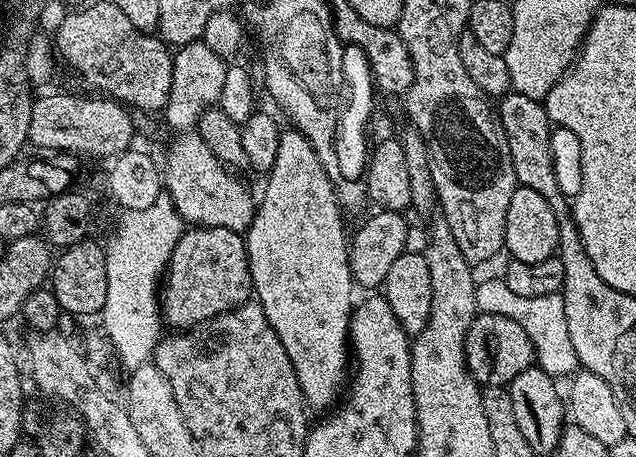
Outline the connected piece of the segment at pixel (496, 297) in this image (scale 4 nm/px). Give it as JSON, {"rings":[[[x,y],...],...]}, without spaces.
{"rings":[[[503,278],[496,280],[481,279],[476,286],[476,311],[486,314],[502,314],[506,318],[514,318],[526,334],[530,334],[530,342],[536,351],[535,363],[542,371],[553,378],[571,377],[577,371],[578,361],[574,346],[570,342],[570,330],[566,328],[564,317],[564,298],[560,292],[542,294],[542,298],[522,298],[522,294],[514,294],[510,286],[506,286]]]}

